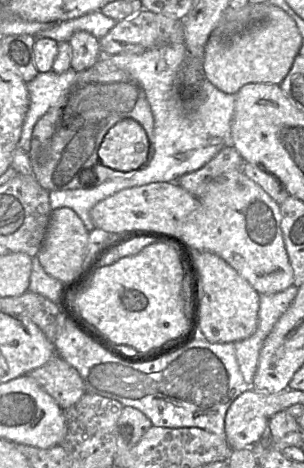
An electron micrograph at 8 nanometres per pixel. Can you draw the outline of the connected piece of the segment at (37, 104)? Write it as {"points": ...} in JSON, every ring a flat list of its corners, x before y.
{"points":[[72,69,61,74,51,70,49,72,39,72,33,80,27,82,30,104,18,147,28,154,35,124,75,83,76,74,77,72]]}

